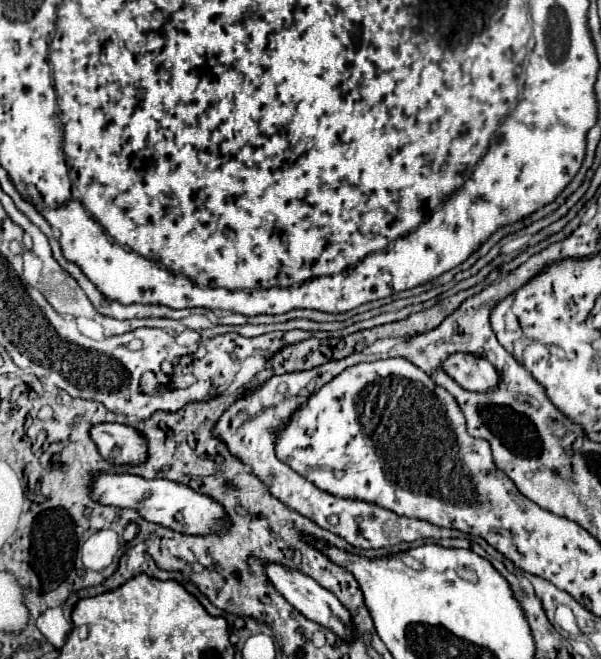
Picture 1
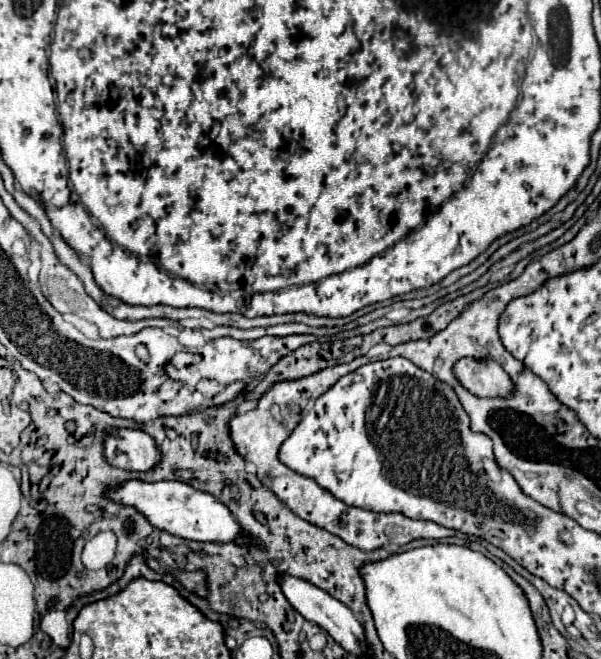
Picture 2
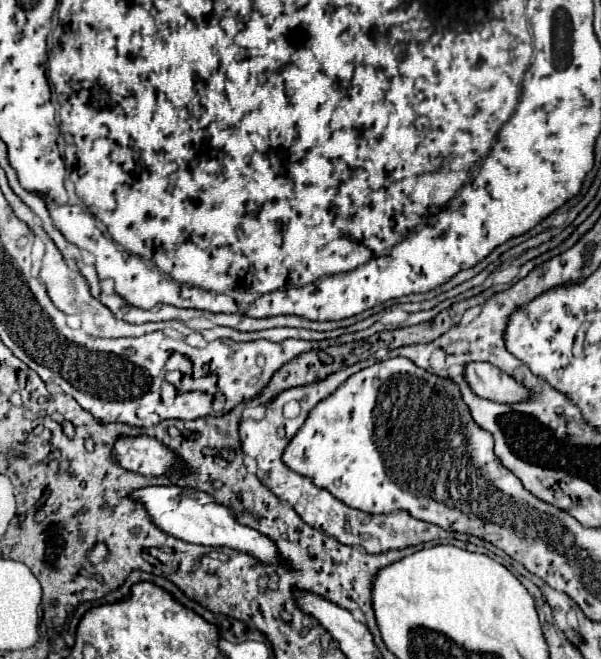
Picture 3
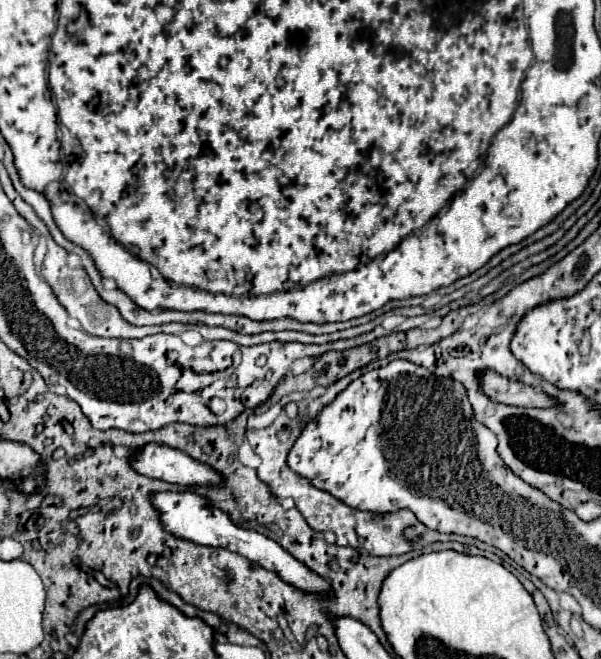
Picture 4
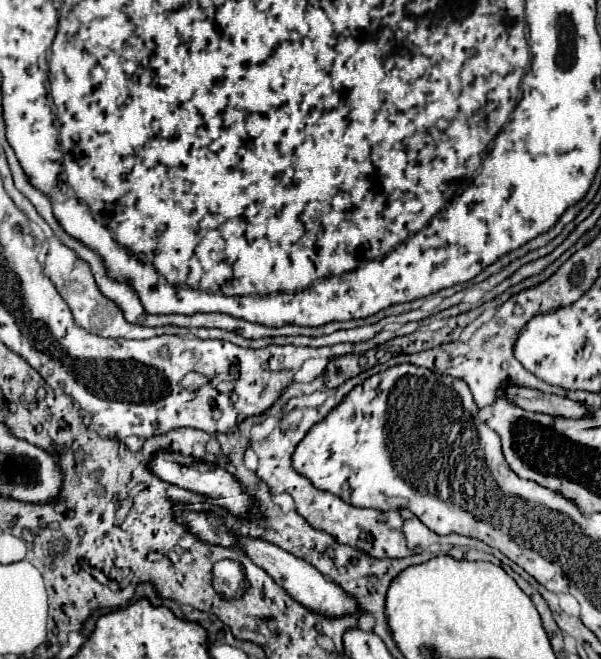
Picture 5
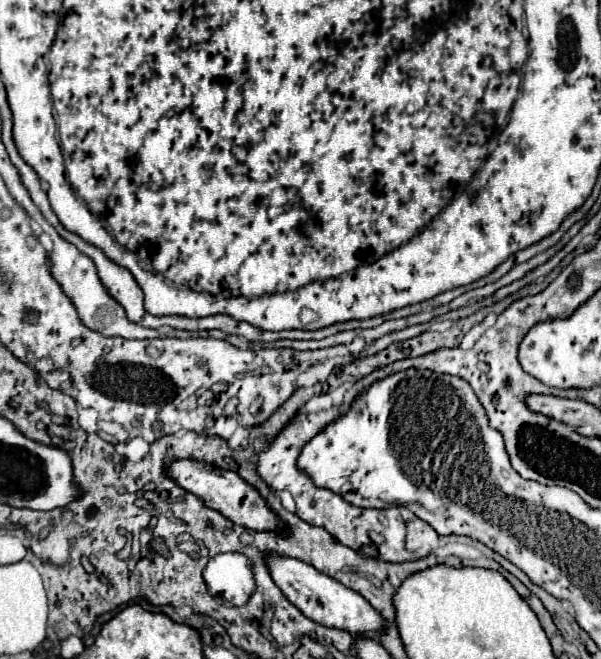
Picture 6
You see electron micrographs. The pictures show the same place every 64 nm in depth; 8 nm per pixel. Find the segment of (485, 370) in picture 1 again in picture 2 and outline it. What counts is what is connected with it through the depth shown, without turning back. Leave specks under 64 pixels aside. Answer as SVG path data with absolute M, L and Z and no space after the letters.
M458 360L454 372L462 386L482 398L508 398L514 392L510 376L492 360Z

